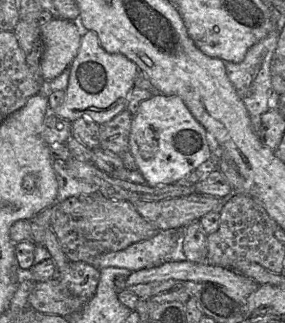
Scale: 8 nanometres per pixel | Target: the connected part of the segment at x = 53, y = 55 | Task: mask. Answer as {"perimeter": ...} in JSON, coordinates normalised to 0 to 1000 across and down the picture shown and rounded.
{"perimeter":[[[186,56],[172,71],[140,84],[151,124],[151,164],[140,186],[140,220],[154,251],[179,251],[207,235],[232,207],[246,204],[281,149],[288,105],[277,80],[284,62],[228,62]]]}

